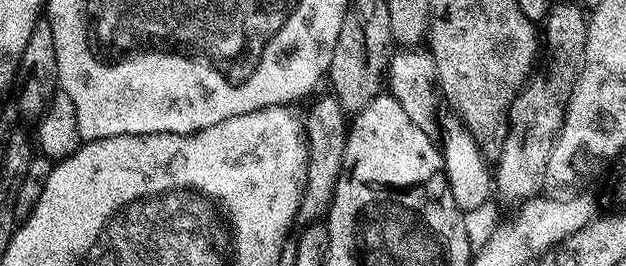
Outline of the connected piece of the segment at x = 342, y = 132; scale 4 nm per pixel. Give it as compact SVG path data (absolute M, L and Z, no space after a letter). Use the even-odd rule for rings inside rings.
M326 95L320 98L307 114L305 113L304 128L306 142L310 147L310 159L306 164L306 186L302 189L296 218L297 224L302 227L321 222L329 214L336 183L340 179L342 170L348 115L345 110L342 110L335 97Z

